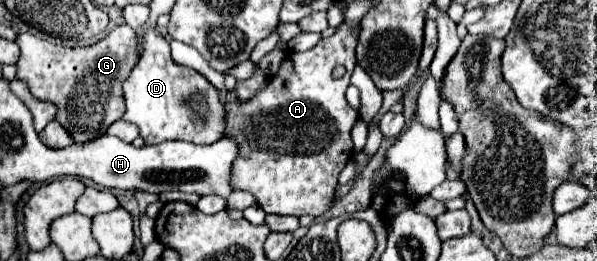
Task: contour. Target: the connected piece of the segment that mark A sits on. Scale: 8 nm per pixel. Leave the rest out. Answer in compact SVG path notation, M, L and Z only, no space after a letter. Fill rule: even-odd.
M341 23L331 37L321 39L313 49L305 53L291 51L283 61L279 75L273 75L269 79L269 85L263 91L259 91L255 99L243 101L239 103L239 107L225 103L227 135L231 135L239 143L239 159L235 161L231 183L235 183L235 191L241 189L253 193L265 213L319 217L331 207L339 173L353 155L351 127L357 121L359 113L345 101L345 91L349 87L349 79L355 69L355 47L359 31L361 23L357 25ZM337 65L343 65L347 69L347 73L341 79L335 79L331 75L333 67Z

